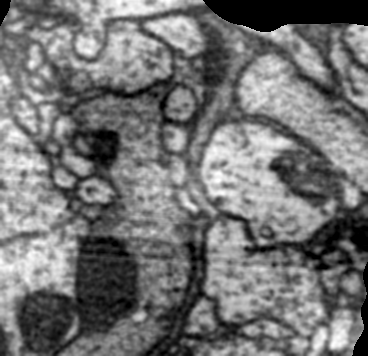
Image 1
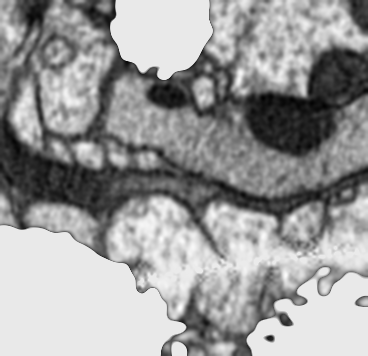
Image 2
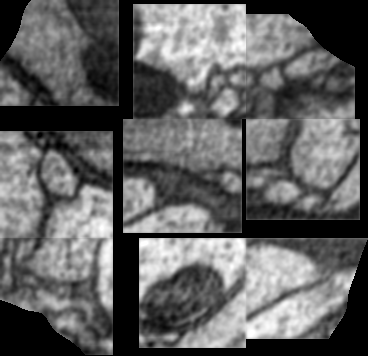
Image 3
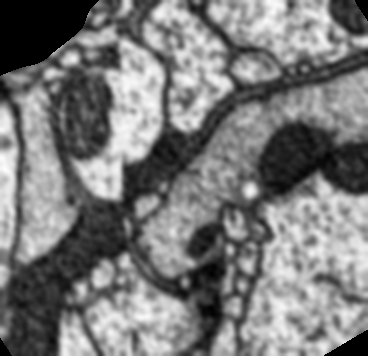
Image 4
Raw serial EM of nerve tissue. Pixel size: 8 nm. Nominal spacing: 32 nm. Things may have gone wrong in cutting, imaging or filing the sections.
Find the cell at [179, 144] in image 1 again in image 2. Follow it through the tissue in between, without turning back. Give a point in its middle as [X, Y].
[119, 157]

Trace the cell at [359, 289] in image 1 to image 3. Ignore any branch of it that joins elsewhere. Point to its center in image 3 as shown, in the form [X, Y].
[263, 273]

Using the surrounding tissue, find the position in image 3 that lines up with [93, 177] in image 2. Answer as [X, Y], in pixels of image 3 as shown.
[264, 209]

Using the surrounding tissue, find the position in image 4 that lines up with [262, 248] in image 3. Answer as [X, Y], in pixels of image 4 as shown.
[70, 219]

